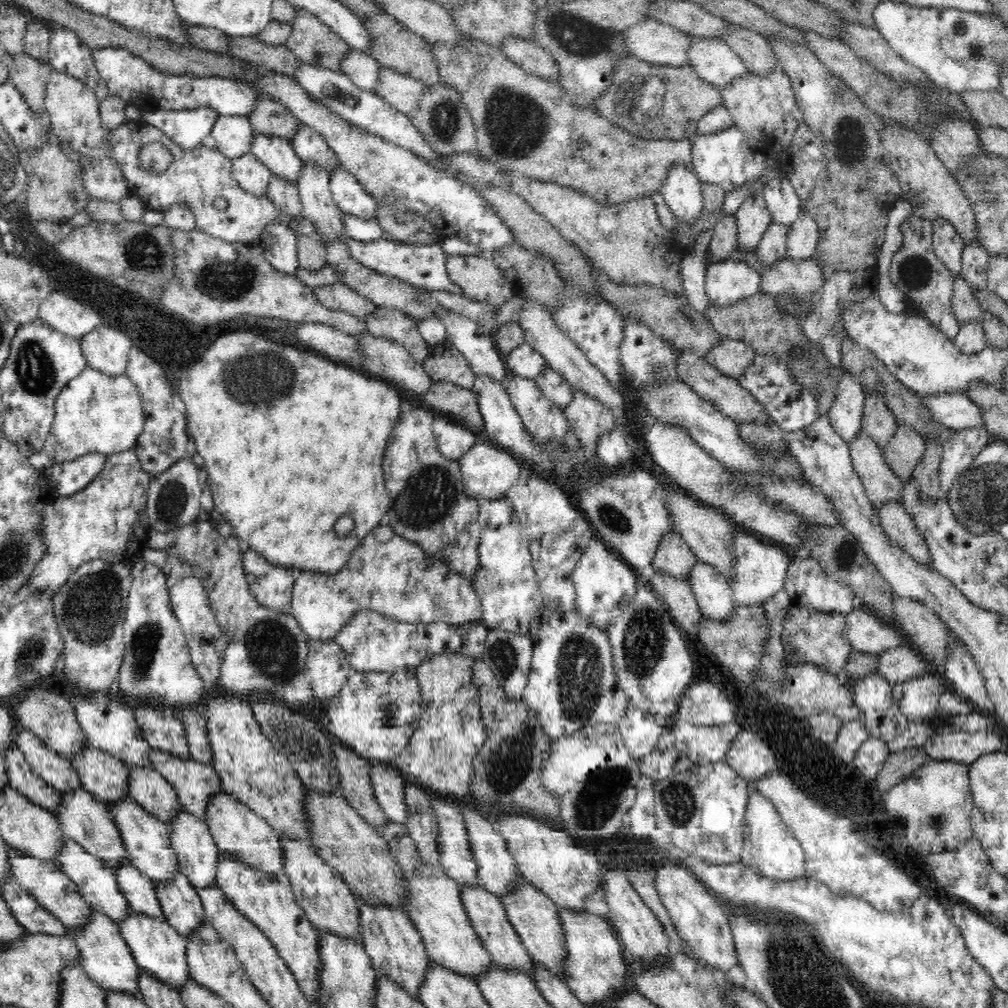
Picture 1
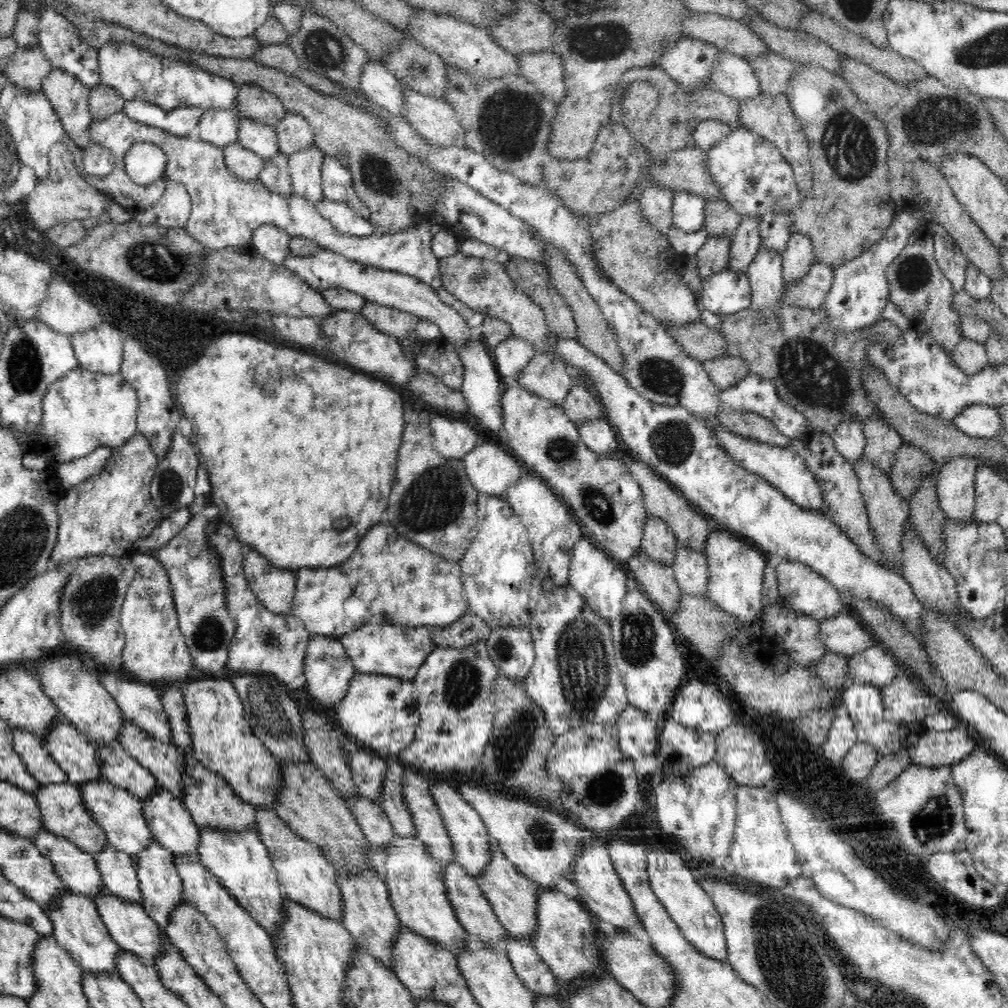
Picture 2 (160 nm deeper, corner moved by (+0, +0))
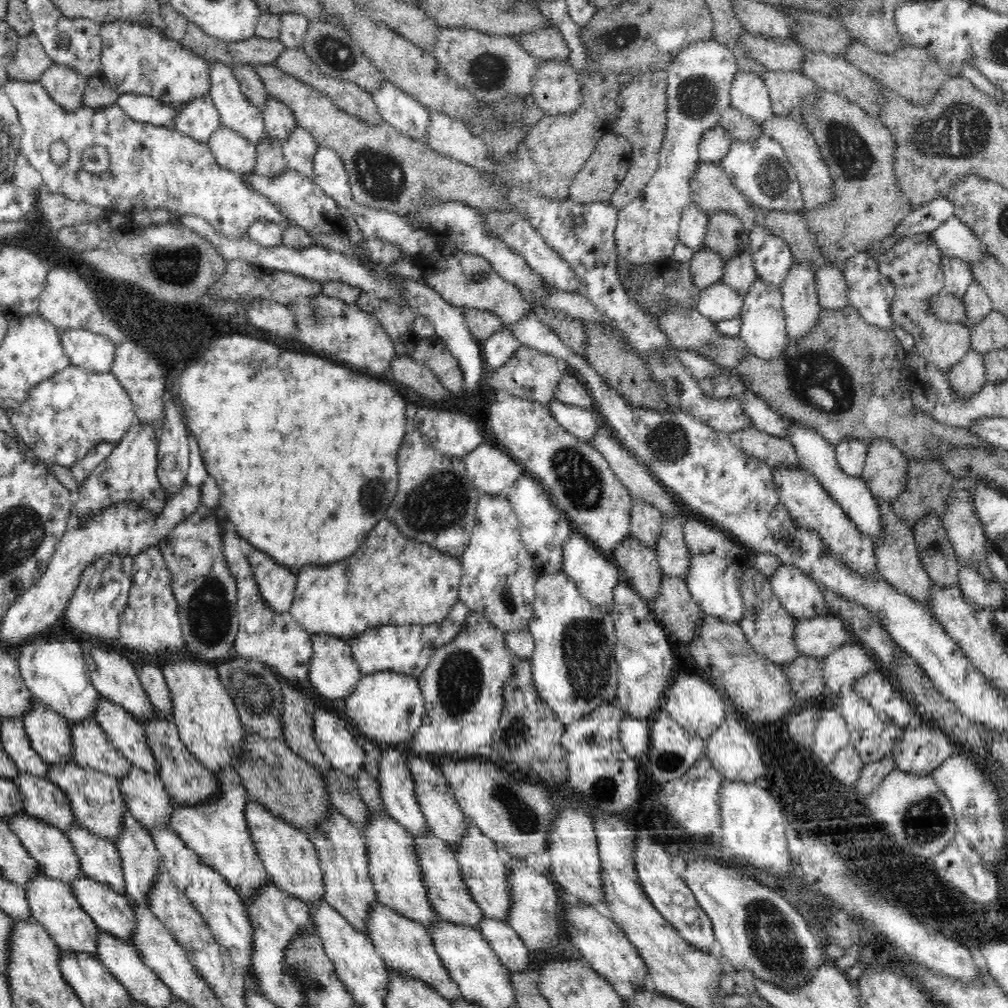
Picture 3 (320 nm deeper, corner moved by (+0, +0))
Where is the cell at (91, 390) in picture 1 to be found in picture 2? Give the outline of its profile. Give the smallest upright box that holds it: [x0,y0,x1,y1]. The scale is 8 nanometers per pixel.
[42,367,139,463]

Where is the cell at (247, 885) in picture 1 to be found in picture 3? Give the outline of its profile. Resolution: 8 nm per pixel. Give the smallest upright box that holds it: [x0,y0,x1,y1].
[170,768,270,900]

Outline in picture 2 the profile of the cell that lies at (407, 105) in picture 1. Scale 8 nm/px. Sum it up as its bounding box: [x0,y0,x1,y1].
[403,86,466,148]

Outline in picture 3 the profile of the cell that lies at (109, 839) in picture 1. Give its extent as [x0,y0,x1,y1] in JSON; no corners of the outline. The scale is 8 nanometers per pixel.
[14,773,78,833]

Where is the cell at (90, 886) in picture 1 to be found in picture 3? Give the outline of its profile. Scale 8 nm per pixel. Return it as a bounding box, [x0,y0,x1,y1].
[5,813,84,884]

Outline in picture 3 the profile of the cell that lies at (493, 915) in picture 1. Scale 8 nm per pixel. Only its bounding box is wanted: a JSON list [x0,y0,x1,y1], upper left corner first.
[415,834,486,928]

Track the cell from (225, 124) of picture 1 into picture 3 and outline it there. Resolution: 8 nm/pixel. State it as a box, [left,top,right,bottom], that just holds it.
[173,95,222,143]

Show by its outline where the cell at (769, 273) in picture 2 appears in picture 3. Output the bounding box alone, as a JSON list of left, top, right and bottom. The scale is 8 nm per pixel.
[738,280,789,361]

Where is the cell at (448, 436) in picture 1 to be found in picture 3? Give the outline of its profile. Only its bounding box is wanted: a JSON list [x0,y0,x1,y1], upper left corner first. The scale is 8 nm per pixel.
[414,408,484,457]

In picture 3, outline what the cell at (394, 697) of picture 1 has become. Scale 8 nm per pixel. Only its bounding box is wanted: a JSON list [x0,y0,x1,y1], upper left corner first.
[345,671,425,749]

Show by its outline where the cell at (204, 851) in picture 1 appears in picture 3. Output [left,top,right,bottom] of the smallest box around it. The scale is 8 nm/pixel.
[119,766,174,830]

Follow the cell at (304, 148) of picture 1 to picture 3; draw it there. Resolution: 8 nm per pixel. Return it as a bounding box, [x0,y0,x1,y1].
[261,95,297,142]

